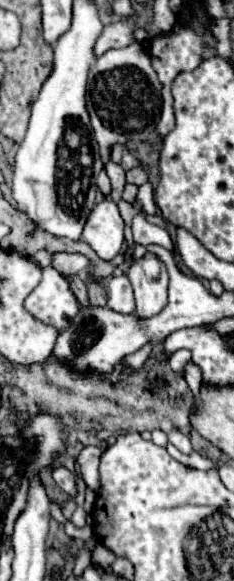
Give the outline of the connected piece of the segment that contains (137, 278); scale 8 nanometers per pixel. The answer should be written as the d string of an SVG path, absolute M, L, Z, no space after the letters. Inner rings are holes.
M141 262L131 264L129 280L135 290L135 316L145 320L159 314L167 306L167 270L161 266L157 276L147 276L141 268Z

